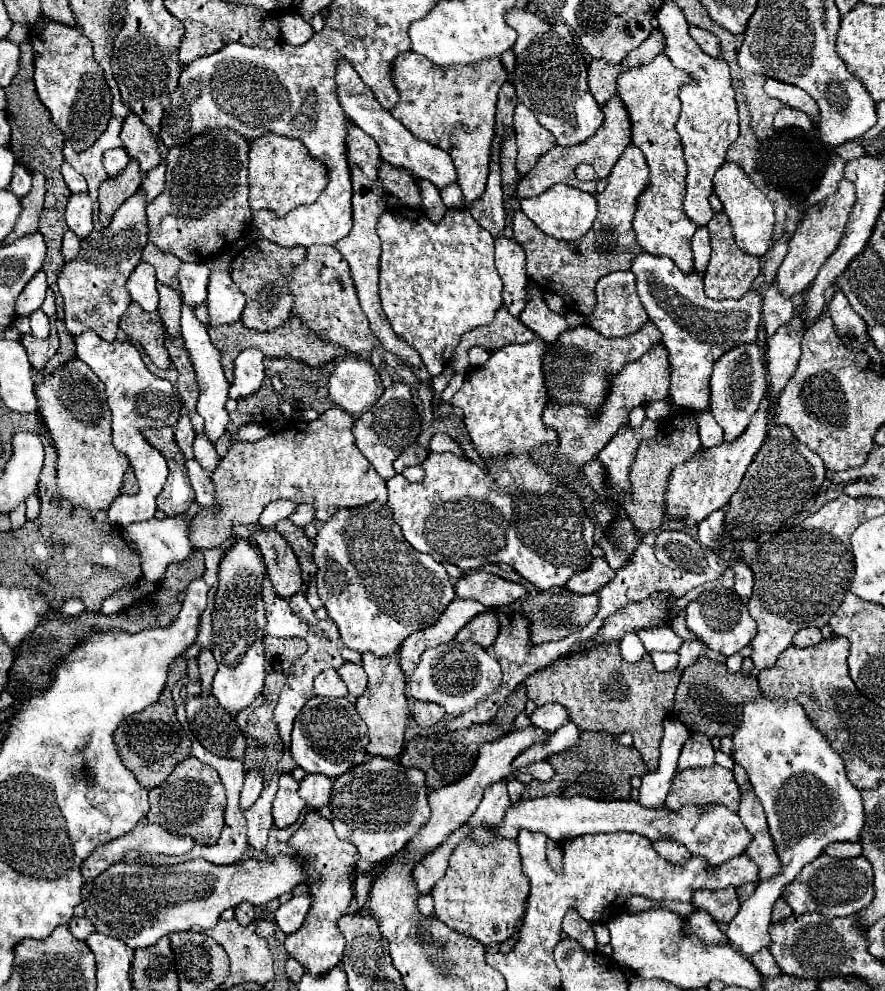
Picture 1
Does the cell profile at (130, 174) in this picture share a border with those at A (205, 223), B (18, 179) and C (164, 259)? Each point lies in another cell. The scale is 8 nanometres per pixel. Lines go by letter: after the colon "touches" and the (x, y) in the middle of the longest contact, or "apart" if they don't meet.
A: apart
B: apart
C: apart

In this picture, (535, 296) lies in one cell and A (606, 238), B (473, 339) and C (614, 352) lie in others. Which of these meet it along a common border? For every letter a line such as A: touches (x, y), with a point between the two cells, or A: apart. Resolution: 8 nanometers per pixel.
A: touches (538, 287)
B: touches (526, 326)
C: touches (558, 338)

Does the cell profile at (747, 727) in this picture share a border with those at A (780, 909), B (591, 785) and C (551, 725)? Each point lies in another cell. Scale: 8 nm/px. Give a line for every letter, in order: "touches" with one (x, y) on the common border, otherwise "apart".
A: touches (772, 908)
B: apart
C: apart

